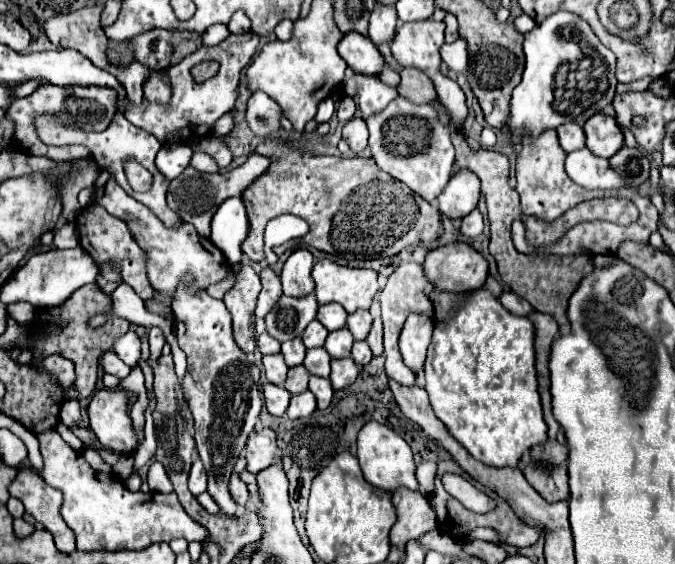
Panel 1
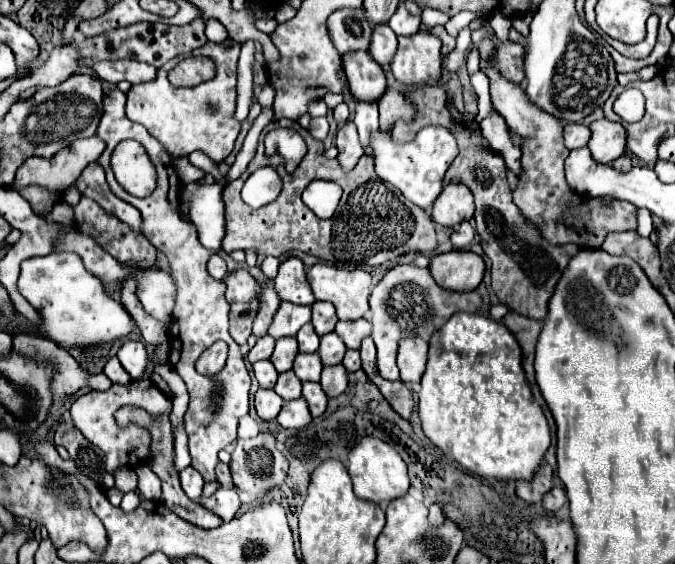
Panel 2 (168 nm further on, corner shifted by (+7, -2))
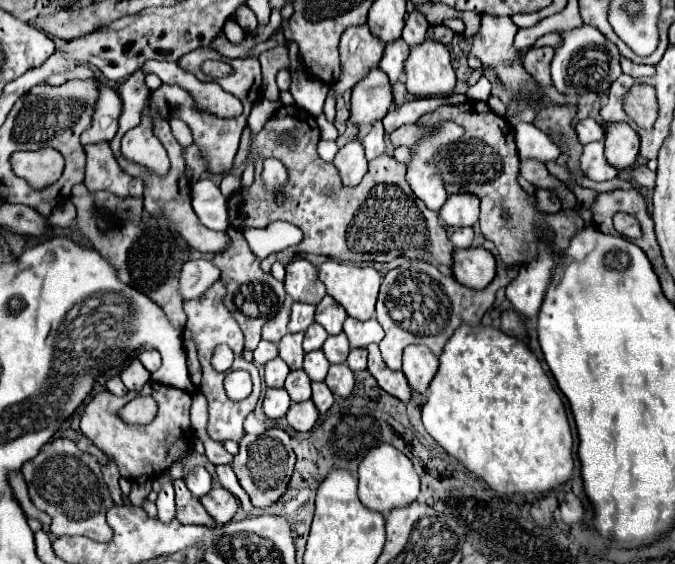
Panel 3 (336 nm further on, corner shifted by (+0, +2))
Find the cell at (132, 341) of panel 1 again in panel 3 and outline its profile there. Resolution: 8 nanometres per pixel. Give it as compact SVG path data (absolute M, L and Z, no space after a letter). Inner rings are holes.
M140 350L138 360L144 364L144 368L148 372L156 372L160 368L160 364L162 364L162 358L160 358L160 354L156 350Z

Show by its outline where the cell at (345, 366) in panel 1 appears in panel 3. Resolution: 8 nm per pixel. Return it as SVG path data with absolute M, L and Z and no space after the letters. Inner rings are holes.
M334 364L328 370L328 376L324 380L334 396L348 398L354 390L354 372L348 368L348 364Z

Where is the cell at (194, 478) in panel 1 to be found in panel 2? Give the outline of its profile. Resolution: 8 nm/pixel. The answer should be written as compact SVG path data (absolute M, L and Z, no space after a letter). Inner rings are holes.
M187 466L187 468L181 470L181 486L191 500L197 500L201 496L203 484L205 484L203 476L193 466Z

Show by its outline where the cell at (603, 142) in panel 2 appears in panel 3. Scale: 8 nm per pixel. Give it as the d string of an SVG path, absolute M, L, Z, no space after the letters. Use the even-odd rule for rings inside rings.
M606 124L606 160L616 170L628 170L636 164L640 138L638 134L626 124Z

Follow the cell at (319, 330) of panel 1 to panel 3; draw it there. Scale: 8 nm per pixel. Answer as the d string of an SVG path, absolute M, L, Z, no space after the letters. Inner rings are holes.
M312 324L306 330L306 338L304 338L304 352L312 352L312 350L320 350L322 344L326 342L328 332L320 326L320 324Z

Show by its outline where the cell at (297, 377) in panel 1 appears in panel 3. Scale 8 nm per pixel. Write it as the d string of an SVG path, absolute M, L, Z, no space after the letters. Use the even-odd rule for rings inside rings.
M294 370L288 374L284 390L290 394L292 402L310 400L310 378L302 370Z

